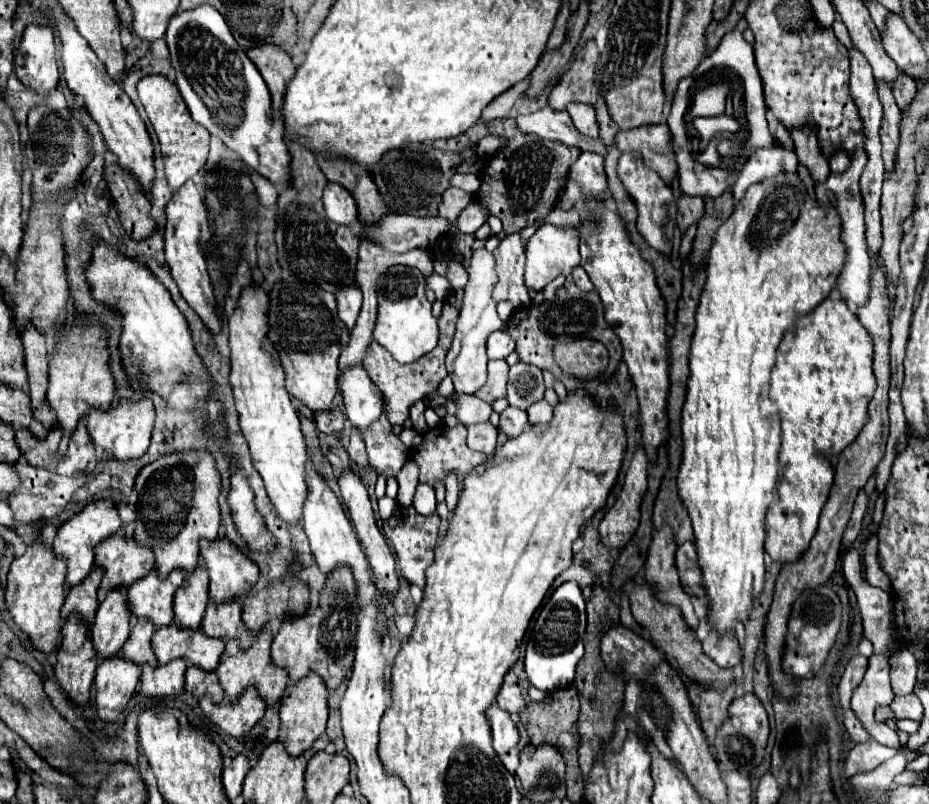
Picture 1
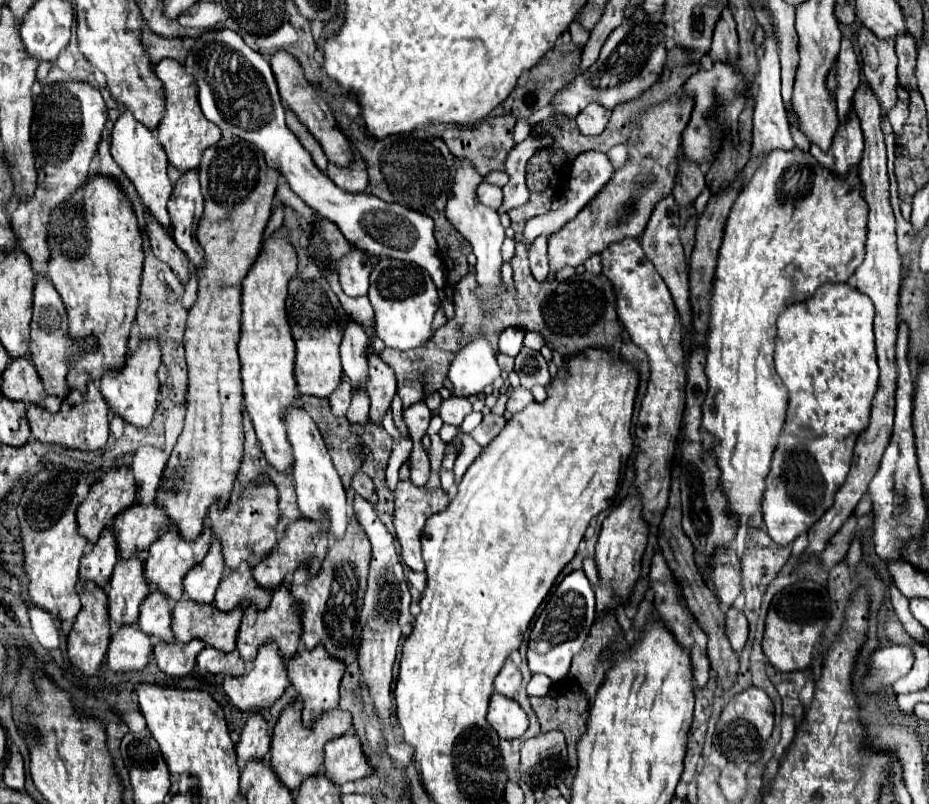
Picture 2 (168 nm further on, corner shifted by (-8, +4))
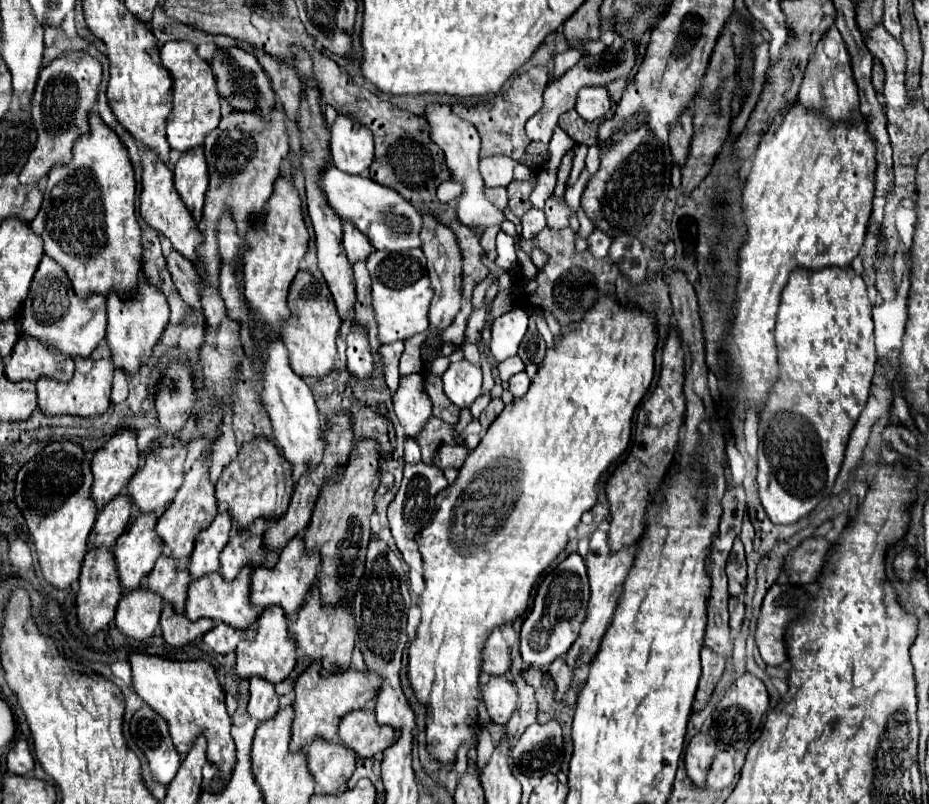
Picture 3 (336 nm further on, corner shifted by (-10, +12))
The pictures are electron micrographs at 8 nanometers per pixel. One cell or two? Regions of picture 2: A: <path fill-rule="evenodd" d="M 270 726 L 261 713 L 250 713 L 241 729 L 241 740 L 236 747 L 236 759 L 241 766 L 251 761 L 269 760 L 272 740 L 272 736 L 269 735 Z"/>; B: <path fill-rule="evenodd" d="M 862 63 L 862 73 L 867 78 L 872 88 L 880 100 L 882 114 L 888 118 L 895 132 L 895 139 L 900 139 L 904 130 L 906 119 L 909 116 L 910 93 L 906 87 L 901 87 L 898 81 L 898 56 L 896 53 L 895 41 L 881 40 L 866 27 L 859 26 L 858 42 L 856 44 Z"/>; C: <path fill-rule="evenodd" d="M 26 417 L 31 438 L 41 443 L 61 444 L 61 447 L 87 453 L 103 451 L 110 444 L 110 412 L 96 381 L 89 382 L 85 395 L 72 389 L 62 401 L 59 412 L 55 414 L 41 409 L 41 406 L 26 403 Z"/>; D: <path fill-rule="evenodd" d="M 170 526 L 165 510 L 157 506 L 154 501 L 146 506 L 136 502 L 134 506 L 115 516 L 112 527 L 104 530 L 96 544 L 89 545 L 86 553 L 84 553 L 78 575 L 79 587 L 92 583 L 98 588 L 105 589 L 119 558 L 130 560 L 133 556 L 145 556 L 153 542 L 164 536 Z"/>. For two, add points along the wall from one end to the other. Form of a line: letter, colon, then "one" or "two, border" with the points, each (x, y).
A: one
B: two, border (898, 84), (896, 88), (896, 104), (887, 113), (888, 117)
C: one
D: two, border (112, 527), (111, 531), (116, 541), (117, 555), (119, 557)

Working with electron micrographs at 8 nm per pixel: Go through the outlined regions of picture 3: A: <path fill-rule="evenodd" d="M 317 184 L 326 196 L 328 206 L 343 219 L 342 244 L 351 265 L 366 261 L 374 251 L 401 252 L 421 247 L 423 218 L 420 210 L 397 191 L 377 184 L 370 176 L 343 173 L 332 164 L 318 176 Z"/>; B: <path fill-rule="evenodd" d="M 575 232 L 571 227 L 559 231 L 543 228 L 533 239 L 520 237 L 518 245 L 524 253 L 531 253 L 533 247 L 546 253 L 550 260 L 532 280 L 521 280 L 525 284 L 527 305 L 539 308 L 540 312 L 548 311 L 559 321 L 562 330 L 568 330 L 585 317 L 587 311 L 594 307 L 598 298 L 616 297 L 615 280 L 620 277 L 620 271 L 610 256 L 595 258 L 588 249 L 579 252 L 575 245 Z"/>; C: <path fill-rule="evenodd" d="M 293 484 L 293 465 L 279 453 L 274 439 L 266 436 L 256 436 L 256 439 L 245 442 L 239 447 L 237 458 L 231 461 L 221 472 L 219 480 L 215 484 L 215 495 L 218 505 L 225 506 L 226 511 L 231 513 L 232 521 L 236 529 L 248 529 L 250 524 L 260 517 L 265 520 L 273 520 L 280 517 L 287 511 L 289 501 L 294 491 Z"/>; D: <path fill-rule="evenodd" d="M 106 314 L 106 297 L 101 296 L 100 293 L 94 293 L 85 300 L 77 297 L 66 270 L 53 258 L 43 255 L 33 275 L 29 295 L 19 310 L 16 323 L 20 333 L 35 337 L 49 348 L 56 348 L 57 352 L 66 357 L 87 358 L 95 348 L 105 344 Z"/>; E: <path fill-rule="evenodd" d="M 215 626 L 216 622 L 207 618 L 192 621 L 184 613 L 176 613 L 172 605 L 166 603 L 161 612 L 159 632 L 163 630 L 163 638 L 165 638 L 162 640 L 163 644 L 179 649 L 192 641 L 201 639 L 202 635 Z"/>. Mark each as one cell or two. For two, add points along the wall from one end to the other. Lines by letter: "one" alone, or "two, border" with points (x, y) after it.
A: two, border (343, 220), (349, 220), (366, 237), (374, 250)
B: one
C: one
D: one
E: one

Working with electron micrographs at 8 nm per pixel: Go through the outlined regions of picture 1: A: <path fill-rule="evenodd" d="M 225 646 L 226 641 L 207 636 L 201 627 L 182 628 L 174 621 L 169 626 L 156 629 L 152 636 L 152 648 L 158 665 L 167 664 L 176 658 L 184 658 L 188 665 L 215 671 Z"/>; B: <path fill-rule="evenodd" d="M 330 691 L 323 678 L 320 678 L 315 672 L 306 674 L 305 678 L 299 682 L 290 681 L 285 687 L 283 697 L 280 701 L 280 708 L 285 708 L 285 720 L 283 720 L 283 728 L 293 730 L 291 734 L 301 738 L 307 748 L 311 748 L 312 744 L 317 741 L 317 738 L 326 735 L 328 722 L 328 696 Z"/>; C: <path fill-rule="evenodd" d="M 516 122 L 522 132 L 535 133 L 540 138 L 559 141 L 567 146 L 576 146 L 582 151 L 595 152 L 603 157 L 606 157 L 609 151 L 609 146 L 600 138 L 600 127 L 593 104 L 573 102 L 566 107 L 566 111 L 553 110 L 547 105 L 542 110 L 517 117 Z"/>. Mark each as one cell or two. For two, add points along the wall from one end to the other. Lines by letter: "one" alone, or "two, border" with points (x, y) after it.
A: one
B: one
C: two, border (565, 112), (577, 130), (593, 138), (599, 138)

